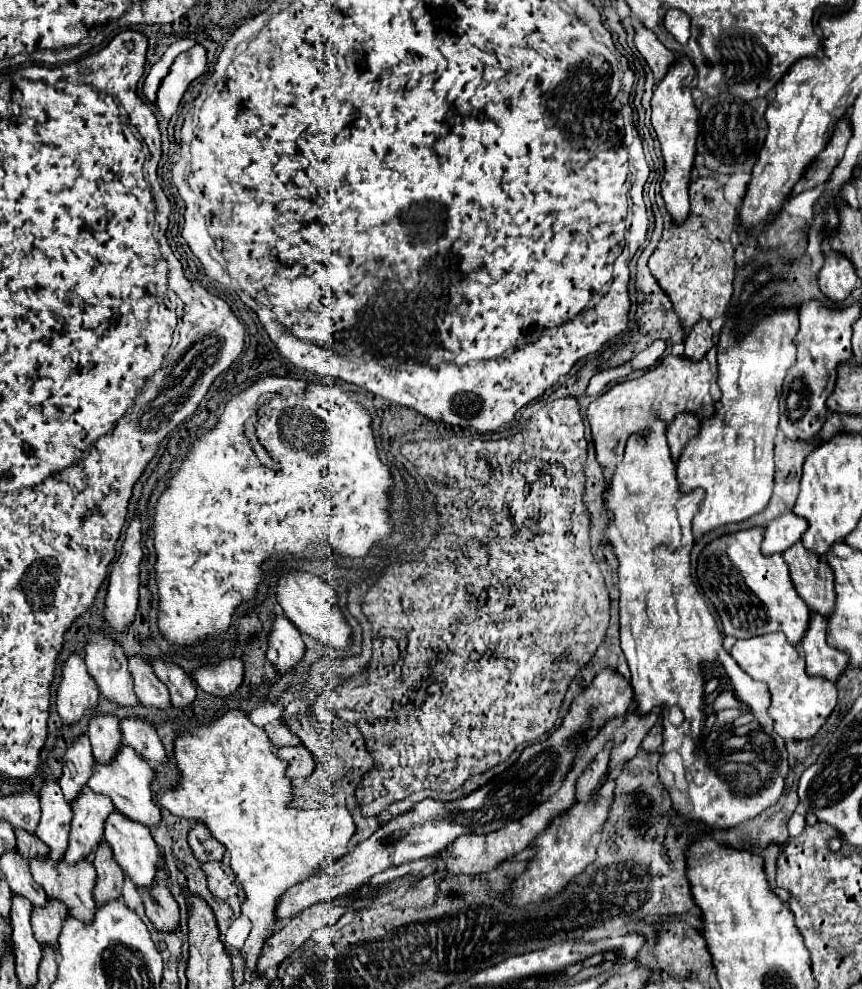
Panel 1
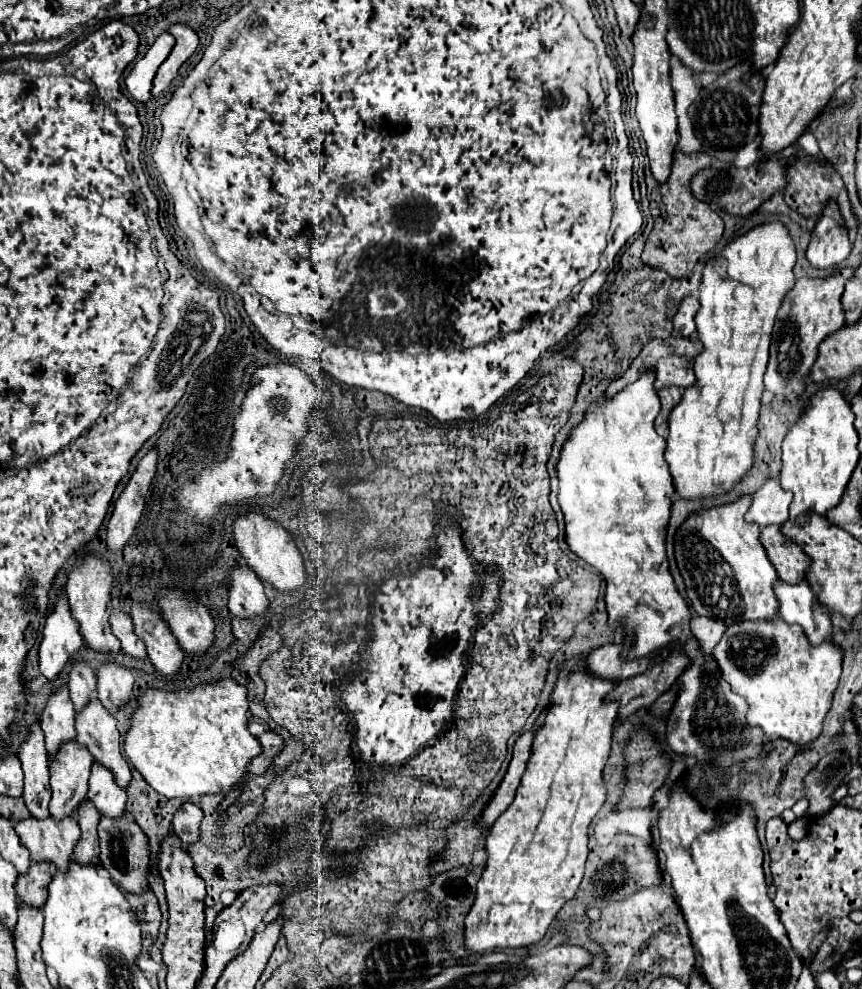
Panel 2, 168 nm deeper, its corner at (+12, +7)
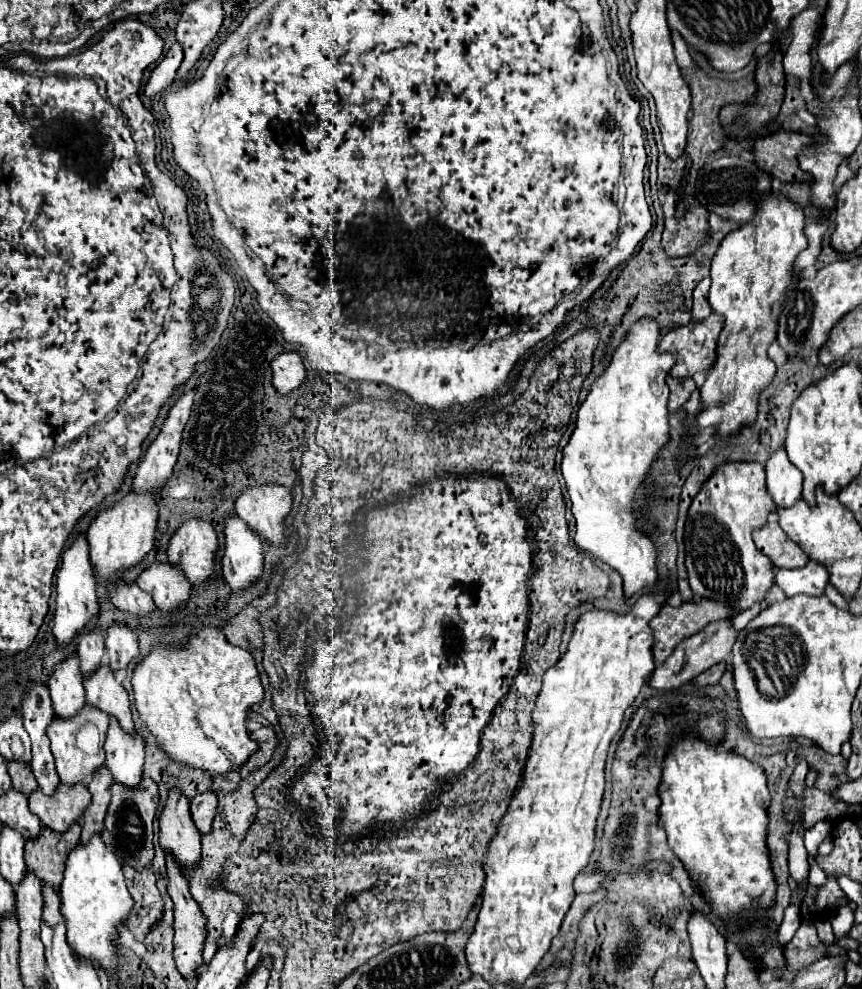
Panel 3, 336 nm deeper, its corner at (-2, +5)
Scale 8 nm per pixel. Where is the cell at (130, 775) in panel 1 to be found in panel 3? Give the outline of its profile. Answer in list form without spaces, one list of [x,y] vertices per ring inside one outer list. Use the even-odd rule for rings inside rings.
[[[107,665],[99,667],[91,677],[85,679],[85,691],[87,691],[87,705],[103,711],[109,717],[119,719],[121,729],[133,733],[129,695]]]

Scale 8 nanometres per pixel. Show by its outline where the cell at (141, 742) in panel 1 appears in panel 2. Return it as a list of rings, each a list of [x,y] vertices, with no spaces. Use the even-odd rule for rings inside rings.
[[[103,661],[97,669],[97,697],[111,711],[117,713],[121,705],[133,695],[133,673],[117,661]]]

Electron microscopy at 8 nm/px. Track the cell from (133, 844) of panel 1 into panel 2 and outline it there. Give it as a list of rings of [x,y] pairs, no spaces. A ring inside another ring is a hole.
[[[93,763],[89,777],[89,793],[87,797],[95,803],[95,807],[109,817],[117,817],[125,813],[127,793],[117,785],[113,771],[103,767],[101,763]]]

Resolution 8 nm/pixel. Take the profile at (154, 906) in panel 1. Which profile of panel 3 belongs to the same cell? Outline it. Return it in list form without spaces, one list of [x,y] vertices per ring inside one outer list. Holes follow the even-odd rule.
[[[143,777],[141,785],[135,789],[127,789],[123,785],[111,785],[111,805],[105,821],[105,839],[115,847],[115,855],[121,865],[129,865],[137,871],[145,869],[147,863],[153,861],[153,819],[159,805],[157,783],[149,777]]]

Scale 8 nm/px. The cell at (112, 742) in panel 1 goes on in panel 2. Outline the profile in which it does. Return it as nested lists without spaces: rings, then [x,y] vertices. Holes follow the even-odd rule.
[[[75,661],[71,665],[69,671],[69,693],[71,693],[71,701],[75,705],[75,709],[79,711],[79,707],[85,707],[85,703],[89,701],[91,693],[95,691],[97,679],[95,679],[95,671],[91,669],[89,663],[85,661]]]

